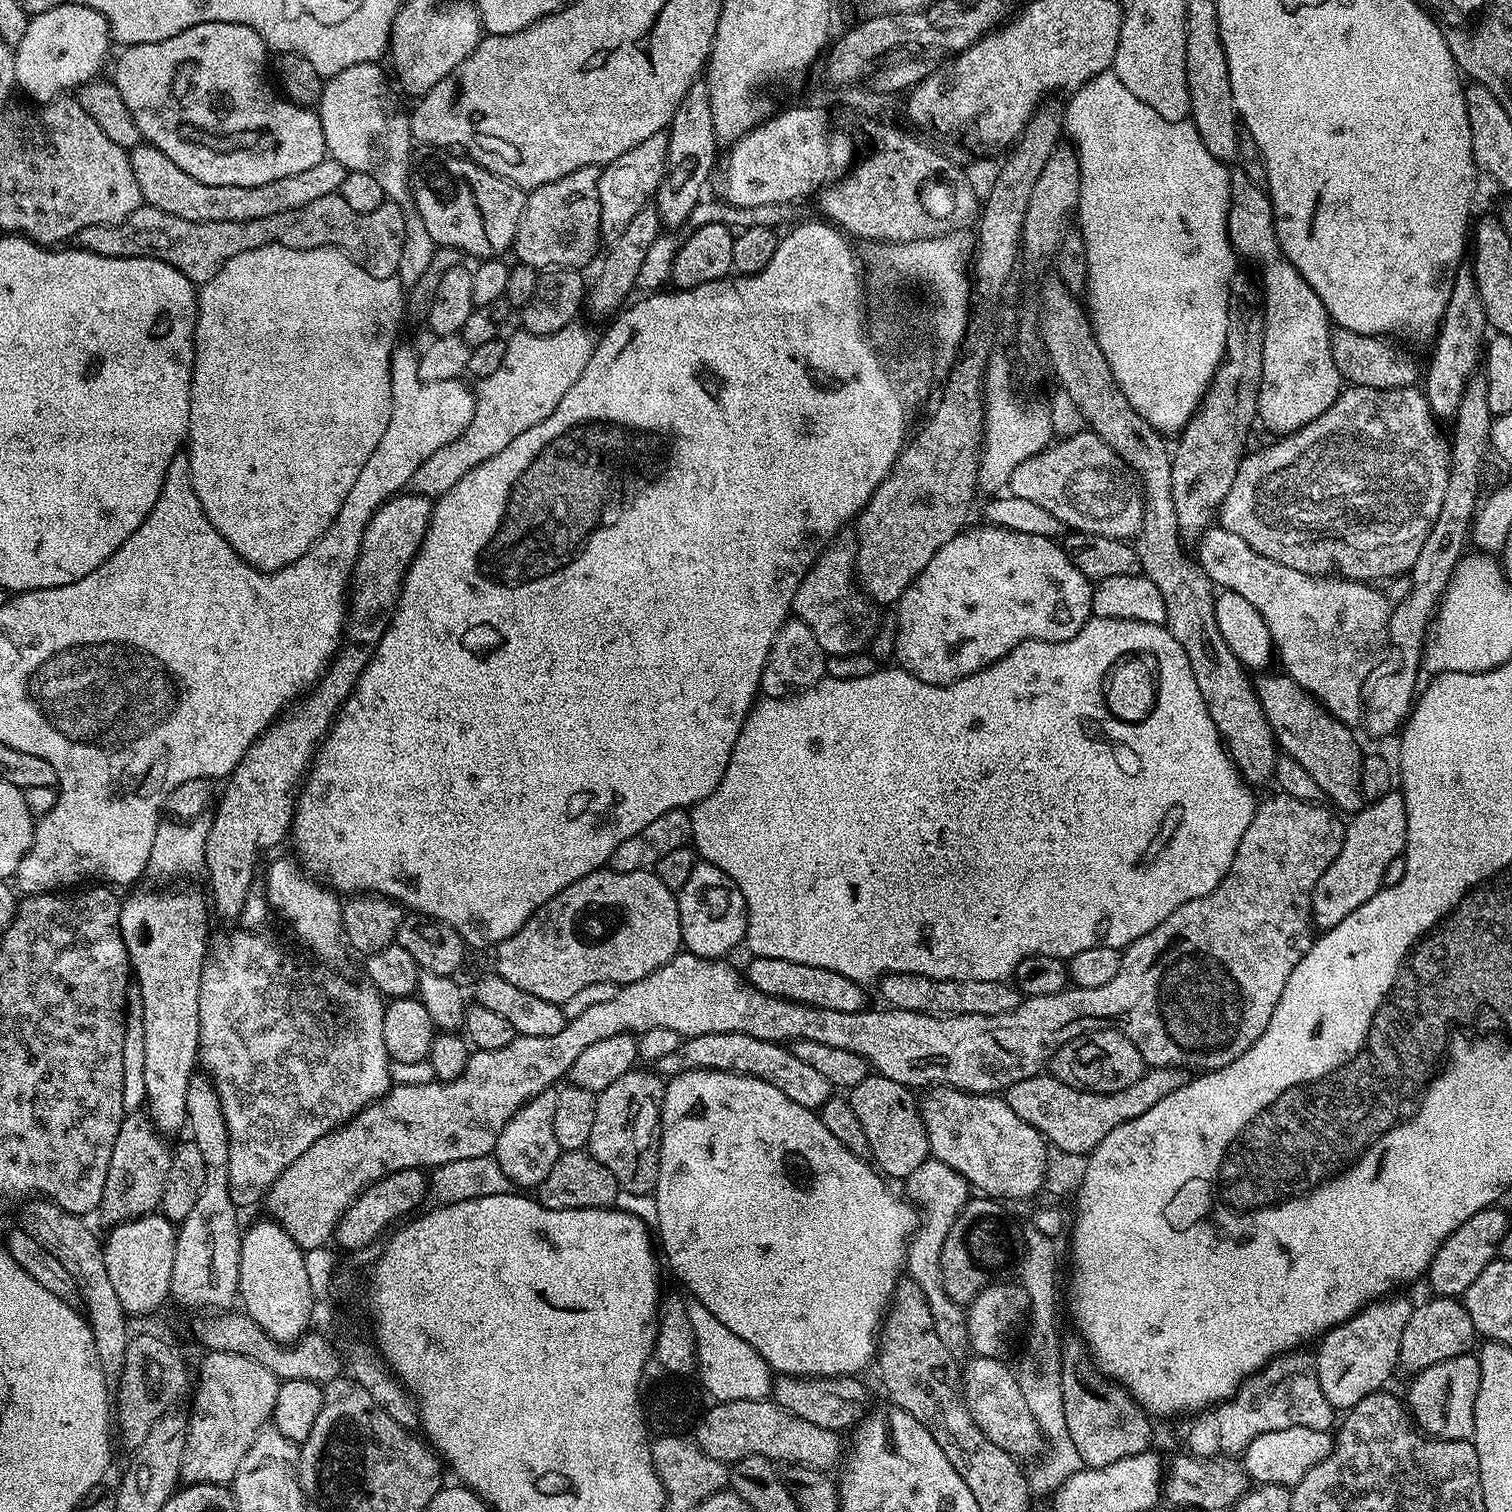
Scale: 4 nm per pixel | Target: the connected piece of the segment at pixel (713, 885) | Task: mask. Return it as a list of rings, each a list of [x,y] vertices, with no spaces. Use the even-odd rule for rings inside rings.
[[[697,862],[690,870],[686,886],[678,889],[676,898],[680,915],[680,938],[683,947],[707,960],[727,957],[731,948],[745,943],[748,934],[748,911],[742,890],[718,866]]]

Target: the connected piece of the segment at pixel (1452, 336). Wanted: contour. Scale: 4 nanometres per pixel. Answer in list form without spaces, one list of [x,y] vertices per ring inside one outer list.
[[[1468,262],[1461,263],[1456,269],[1454,290],[1450,294],[1450,302],[1446,302],[1444,319],[1440,321],[1435,333],[1437,336],[1436,345],[1432,348],[1432,361],[1429,362],[1428,372],[1426,368],[1426,375],[1422,380],[1422,391],[1428,398],[1433,417],[1441,421],[1451,421],[1455,417],[1468,380],[1477,375],[1481,367],[1486,347],[1484,332],[1488,331],[1486,310],[1482,306],[1482,294],[1478,294],[1478,282],[1472,273],[1472,265]]]

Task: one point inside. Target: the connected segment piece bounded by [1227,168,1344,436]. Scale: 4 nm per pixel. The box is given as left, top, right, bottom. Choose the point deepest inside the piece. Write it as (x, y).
(1300, 381)

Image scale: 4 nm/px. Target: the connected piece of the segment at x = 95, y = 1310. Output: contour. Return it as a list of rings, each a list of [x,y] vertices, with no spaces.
[[[36,1198],[31,1201],[31,1204],[32,1208],[26,1209],[24,1217],[18,1220],[19,1227],[23,1228],[26,1234],[30,1234],[30,1238],[42,1242],[42,1246],[50,1250],[54,1258],[58,1258],[58,1262],[62,1262],[62,1266],[66,1266],[68,1273],[76,1280],[76,1290],[82,1304],[84,1300],[83,1311],[86,1313],[87,1322],[94,1334],[98,1362],[109,1381],[119,1381],[122,1366],[126,1362],[130,1320],[122,1302],[118,1302],[118,1294],[110,1282],[110,1274],[106,1274],[101,1237],[96,1237],[88,1229],[89,1221],[85,1217],[70,1214],[51,1200]]]

